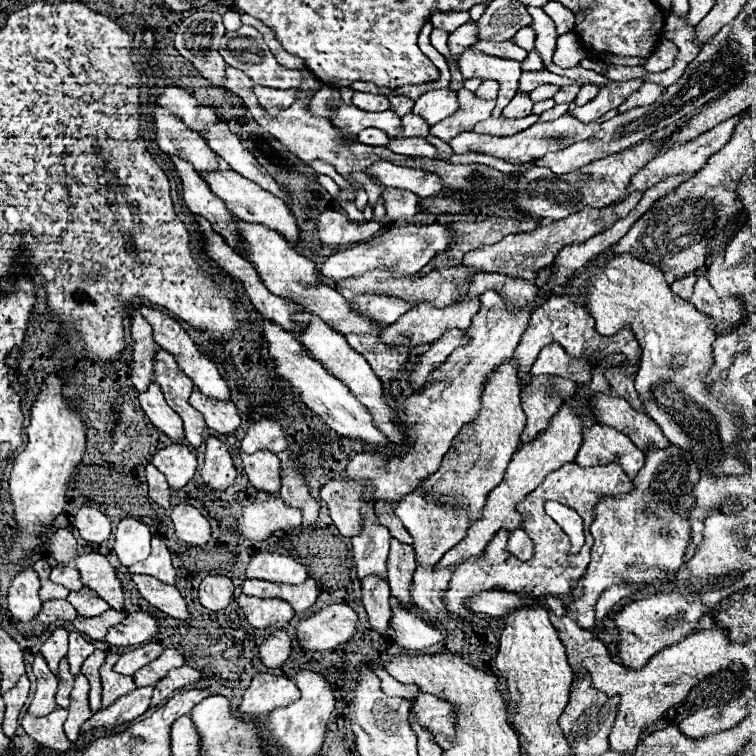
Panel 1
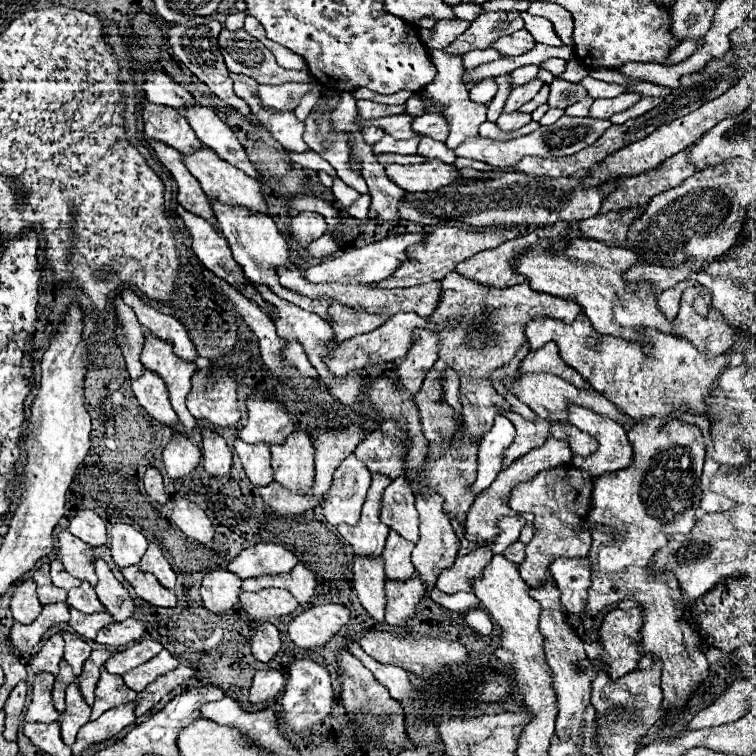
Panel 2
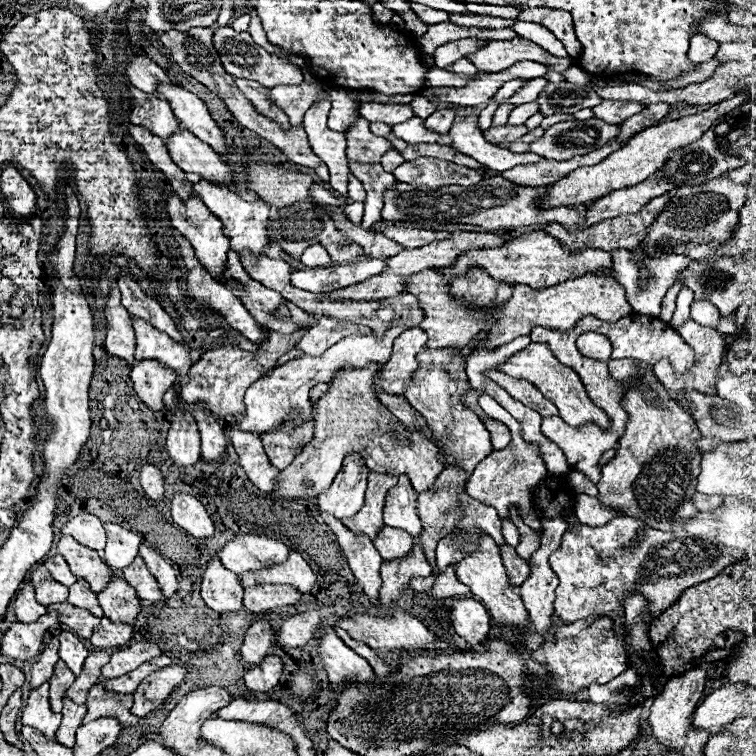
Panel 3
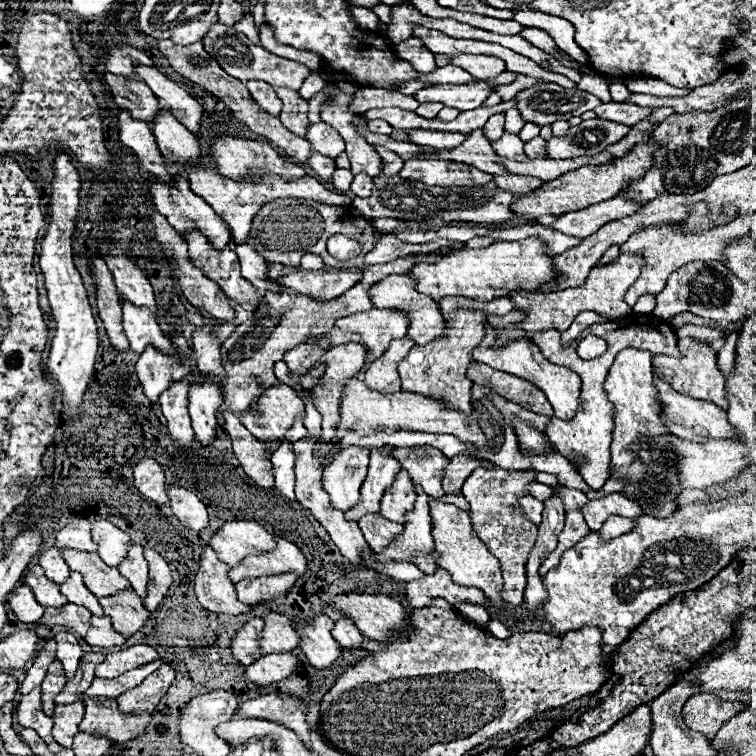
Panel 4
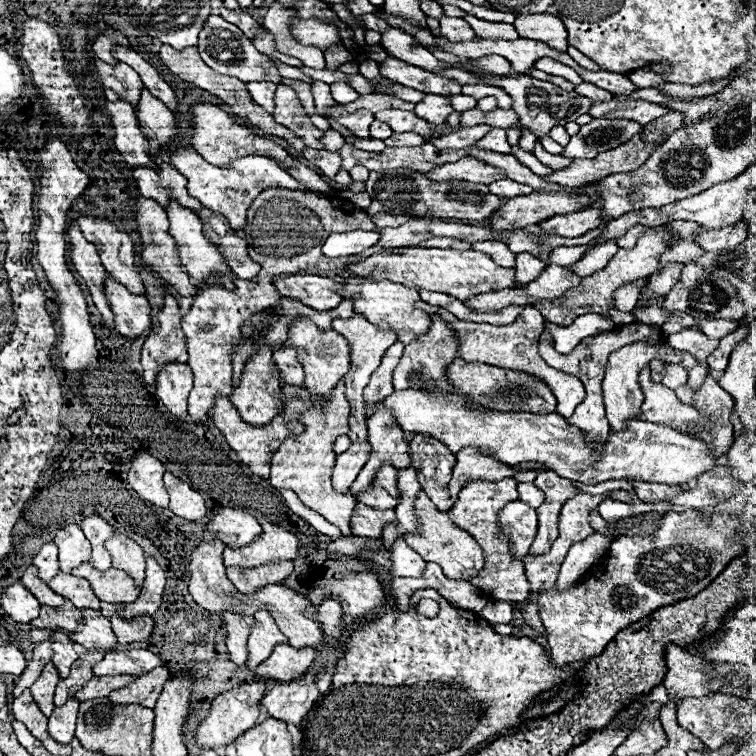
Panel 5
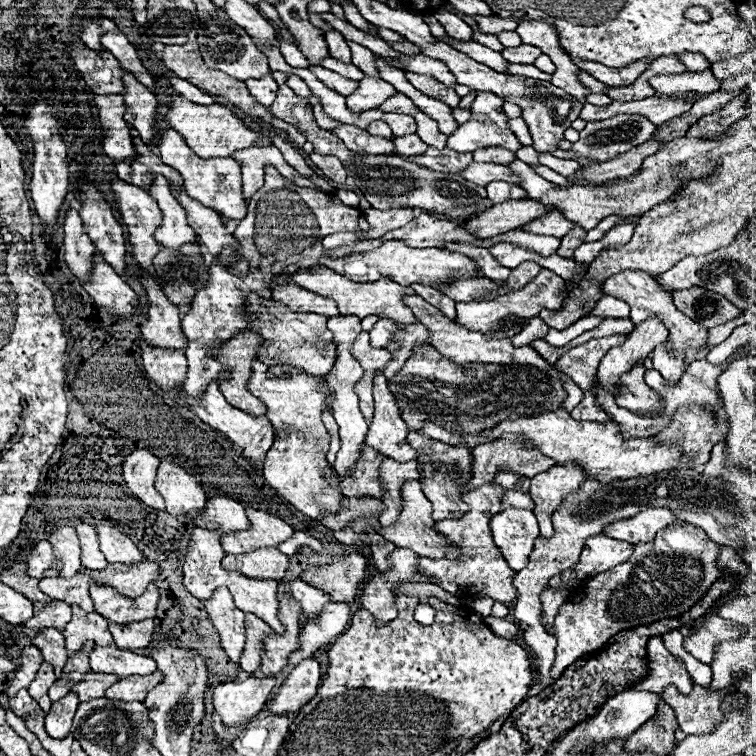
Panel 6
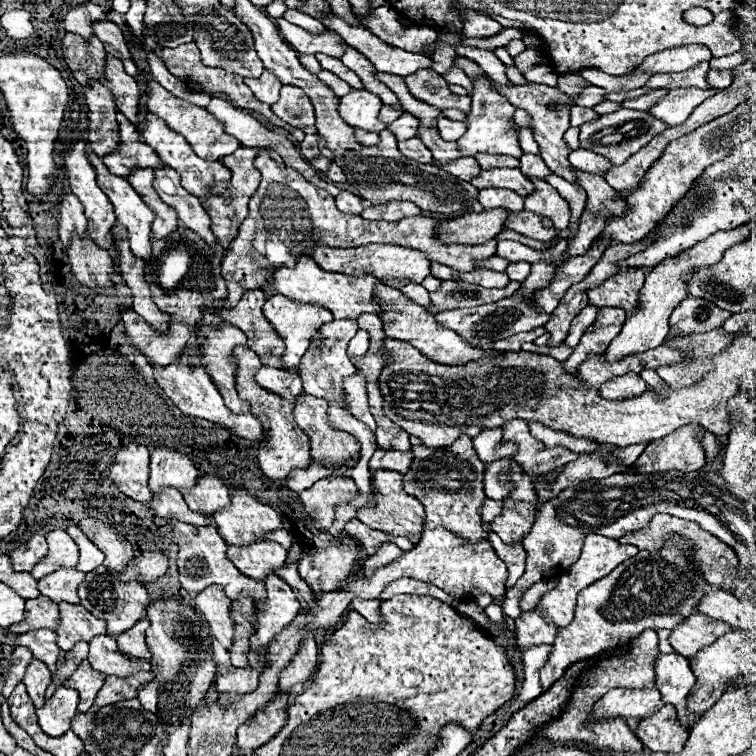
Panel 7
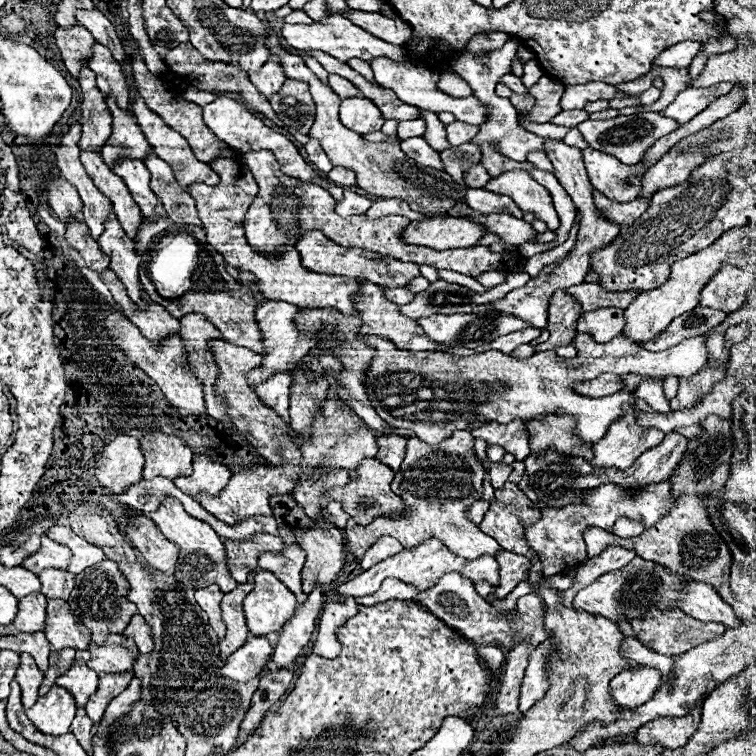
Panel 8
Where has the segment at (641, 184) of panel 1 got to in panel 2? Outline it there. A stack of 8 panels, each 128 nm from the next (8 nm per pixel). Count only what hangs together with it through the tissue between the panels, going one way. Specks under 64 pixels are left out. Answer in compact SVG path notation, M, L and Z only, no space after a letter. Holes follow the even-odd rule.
M682 150L676 156L664 160L654 170L622 178L618 188L602 202L600 212L604 214L604 212L616 212L620 208L644 206L648 204L648 200L652 200L652 196L668 188L674 188L676 184L682 184L694 172L696 168L692 166L692 162L688 162L688 150Z

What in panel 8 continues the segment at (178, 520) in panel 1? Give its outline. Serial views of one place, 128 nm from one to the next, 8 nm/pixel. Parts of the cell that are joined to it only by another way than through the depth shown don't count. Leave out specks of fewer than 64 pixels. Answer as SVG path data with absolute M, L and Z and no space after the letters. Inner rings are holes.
M154 430L140 438L140 450L144 452L146 458L142 474L144 480L152 480L156 476L174 480L192 474L194 452L184 444L182 438Z

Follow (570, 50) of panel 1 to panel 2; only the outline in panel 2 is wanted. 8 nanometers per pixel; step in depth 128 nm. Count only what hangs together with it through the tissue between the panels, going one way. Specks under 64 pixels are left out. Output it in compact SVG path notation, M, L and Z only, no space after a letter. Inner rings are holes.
M550 58L550 60L546 60L546 62L542 62L540 64L540 68L546 68L546 70L550 70L552 74L562 74L564 72L564 68L566 68L566 60L562 60L562 58Z

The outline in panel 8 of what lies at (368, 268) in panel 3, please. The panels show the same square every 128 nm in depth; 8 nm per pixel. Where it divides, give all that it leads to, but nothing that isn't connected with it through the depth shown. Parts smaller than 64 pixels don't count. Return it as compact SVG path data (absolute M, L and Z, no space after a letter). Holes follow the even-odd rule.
M268 300L264 302L258 310L256 310L256 320L258 320L258 326L262 330L262 338L264 338L264 348L266 348L266 356L262 360L262 364L254 370L248 372L248 384L250 386L256 386L258 382L266 380L270 374L274 372L286 372L286 370L292 370L296 368L296 364L316 346L316 338L322 336L326 330L320 328L318 332L314 332L312 336L306 336L294 322L296 314L300 314L302 308L294 306L294 304L288 304L288 302L280 302L280 300Z

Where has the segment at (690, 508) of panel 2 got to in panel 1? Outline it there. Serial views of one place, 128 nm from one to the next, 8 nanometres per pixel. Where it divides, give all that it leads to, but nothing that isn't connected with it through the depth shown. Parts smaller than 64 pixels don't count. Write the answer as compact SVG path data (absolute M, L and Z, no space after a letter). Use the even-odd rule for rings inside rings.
M668 446L668 448L652 448L650 452L646 452L646 466L638 472L638 476L632 480L636 486L630 494L620 494L614 498L602 498L596 506L596 520L590 526L590 532L594 536L594 548L592 548L592 562L588 564L584 576L582 576L582 584L584 584L584 592L580 598L572 600L566 610L576 614L576 624L582 630L592 630L594 628L594 606L596 600L600 598L600 594L612 586L612 584L620 584L620 580L624 582L632 582L632 584L640 584L640 582L656 582L656 584L664 584L666 582L666 572L674 572L682 566L682 556L686 552L688 546L688 538L690 538L690 524L686 520L688 516L688 508L692 508L694 504L694 496L692 496L692 488L698 482L698 468L692 462L692 458L688 456L688 452L684 452L682 448L676 446ZM660 530L670 530L670 536L664 538L660 534Z

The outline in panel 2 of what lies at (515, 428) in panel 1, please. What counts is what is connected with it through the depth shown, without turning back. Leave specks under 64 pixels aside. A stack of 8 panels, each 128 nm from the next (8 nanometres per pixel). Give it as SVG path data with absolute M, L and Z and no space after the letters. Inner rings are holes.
M450 272L442 278L442 300L440 300L436 312L432 312L428 316L428 320L444 322L450 318L452 320L462 318L462 322L456 328L444 328L440 332L440 360L444 360L448 366L456 368L460 382L462 382L460 398L462 398L462 406L464 406L464 425L458 432L458 436L468 434L474 436L476 440L480 440L492 428L494 418L498 414L512 412L512 406L506 402L506 398L494 390L494 386L490 382L490 374L494 370L500 370L502 366L506 366L516 356L516 352L522 348L522 344L526 340L524 326L536 316L552 316L552 318L560 318L564 322L572 322L580 312L582 310L578 304L562 300L558 296L534 292L534 290L530 290L530 286L526 282L510 286L510 288L490 288L472 278L464 278L458 272ZM482 310L490 310L492 330L498 336L496 338L476 338L470 342L466 338L466 328L470 326L472 318Z

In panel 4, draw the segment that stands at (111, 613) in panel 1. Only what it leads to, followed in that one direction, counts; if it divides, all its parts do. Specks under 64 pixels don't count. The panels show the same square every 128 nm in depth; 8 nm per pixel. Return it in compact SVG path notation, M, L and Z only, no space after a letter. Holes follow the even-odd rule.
M64 604L62 608L46 607L44 616L40 618L40 624L48 626L68 626L80 636L84 636L90 628L92 614L88 608L76 608L76 604Z

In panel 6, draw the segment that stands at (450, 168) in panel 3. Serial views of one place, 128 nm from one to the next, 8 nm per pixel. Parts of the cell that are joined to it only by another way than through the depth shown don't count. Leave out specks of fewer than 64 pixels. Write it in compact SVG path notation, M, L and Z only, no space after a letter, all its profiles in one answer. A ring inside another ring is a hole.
M472 162L468 168L460 172L460 176L478 186L490 184L492 180L508 180L510 184L520 184L520 178L512 174L508 168L504 168L502 164L488 164L488 162Z

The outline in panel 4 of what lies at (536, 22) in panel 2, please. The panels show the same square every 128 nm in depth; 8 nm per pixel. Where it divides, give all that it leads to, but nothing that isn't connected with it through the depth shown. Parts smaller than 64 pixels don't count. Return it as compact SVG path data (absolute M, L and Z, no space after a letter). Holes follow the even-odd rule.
M524 28L524 30L520 32L520 36L528 40L533 46L540 48L556 58L562 65L574 70L578 69L578 62L566 60L561 55L561 51L557 48L554 40L548 36L548 32L544 32L544 30L540 30L540 28Z

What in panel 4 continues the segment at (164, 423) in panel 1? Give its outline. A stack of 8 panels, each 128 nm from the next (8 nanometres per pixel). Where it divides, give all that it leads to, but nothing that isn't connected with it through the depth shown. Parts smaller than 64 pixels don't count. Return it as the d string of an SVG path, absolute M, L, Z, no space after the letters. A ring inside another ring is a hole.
M148 348L136 362L136 376L144 388L148 400L158 402L158 396L174 382L190 374L188 360L180 364L176 356L162 354L154 348Z

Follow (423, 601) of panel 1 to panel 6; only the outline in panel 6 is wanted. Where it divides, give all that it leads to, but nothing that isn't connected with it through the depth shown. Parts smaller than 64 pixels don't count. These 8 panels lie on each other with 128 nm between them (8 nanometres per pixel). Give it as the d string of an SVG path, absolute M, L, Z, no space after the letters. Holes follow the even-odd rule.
M506 436L472 450L472 478L460 488L468 492L468 488L476 488L476 484L490 484L498 470L512 470L514 474L532 478L536 472L546 472L554 464L556 462L540 454L540 450L526 448L518 436Z

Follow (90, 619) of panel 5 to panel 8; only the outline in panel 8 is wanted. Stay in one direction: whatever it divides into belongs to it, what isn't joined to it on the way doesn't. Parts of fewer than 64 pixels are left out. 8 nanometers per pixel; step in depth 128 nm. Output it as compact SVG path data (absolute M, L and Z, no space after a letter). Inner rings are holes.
M60 598L48 600L44 634L56 650L62 650L62 648L86 650L90 644L88 628L84 628L84 624L76 620L72 610L68 608L68 602Z

